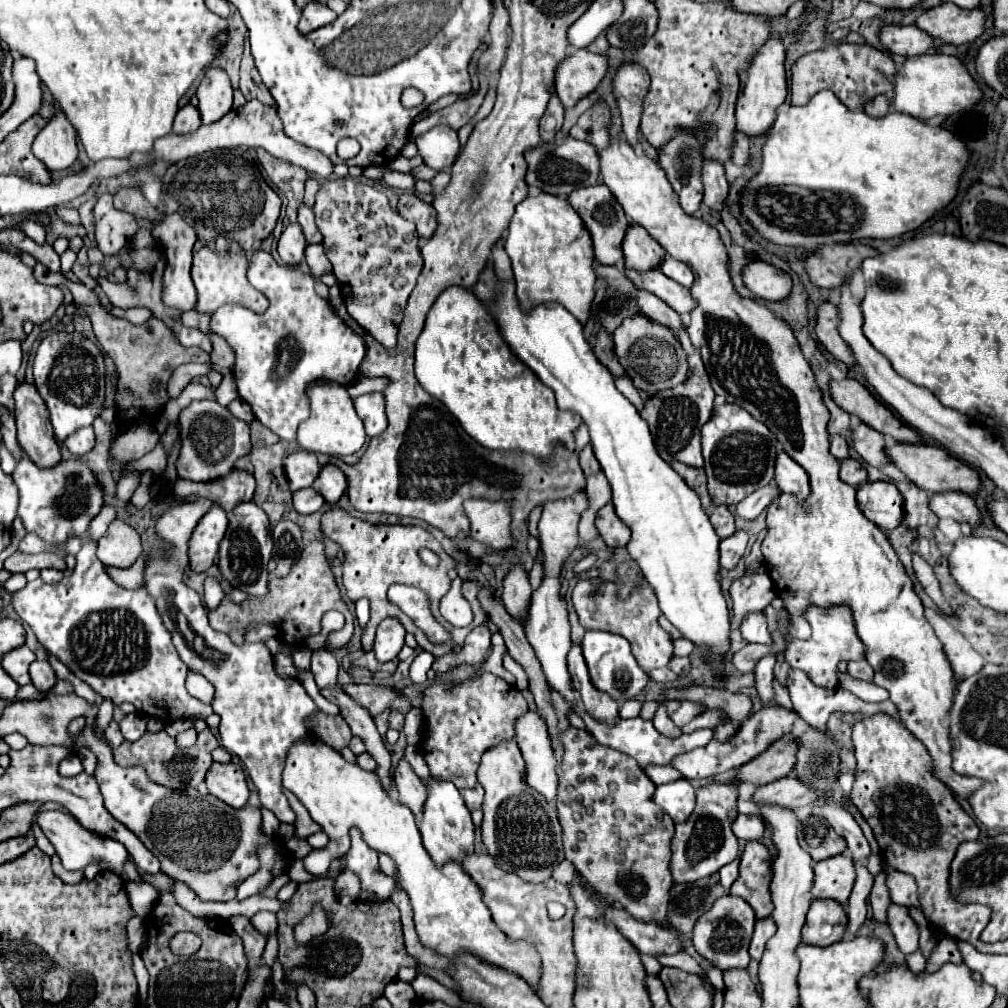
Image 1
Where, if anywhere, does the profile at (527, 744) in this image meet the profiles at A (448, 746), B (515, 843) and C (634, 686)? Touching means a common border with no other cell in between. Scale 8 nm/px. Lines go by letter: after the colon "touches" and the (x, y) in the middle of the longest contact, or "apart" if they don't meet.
A: touches (516, 721)
B: touches (525, 775)
C: apart

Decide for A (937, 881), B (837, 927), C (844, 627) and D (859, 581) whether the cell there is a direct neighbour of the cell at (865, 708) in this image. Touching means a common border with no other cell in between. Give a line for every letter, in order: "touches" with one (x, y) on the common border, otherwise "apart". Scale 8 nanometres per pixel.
A: touches (880, 712)
B: apart
C: touches (812, 681)
D: touches (896, 707)

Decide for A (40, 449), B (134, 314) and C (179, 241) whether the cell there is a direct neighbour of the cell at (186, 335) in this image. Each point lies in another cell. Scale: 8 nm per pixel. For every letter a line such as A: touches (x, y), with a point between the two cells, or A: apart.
A: apart
B: touches (135, 306)
C: touches (163, 280)

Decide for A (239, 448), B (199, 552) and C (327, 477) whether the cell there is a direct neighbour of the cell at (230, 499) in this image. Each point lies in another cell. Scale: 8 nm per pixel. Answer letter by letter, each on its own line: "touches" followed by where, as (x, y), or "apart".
A: touches (206, 481)
B: touches (220, 506)
C: apart

